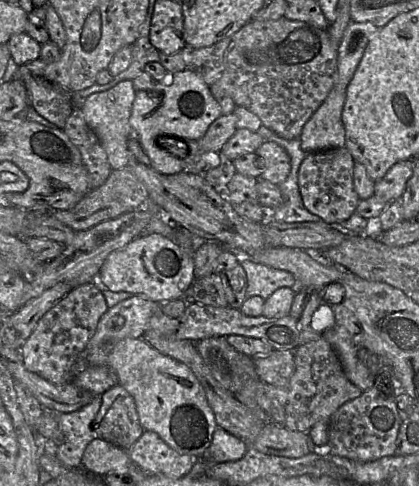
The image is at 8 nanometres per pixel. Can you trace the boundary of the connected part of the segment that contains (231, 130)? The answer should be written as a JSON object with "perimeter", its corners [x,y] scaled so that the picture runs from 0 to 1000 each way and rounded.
{"perimeter":[[[561,233],[544,237],[527,237],[518,243],[496,263],[489,278],[470,288],[418,288],[413,294],[427,294],[422,302],[425,323],[444,325],[439,331],[439,348],[434,354],[463,360],[482,360],[499,352],[501,348],[516,344],[523,337],[520,313],[530,311],[537,294],[561,276],[566,267],[563,261],[566,239]]]}

